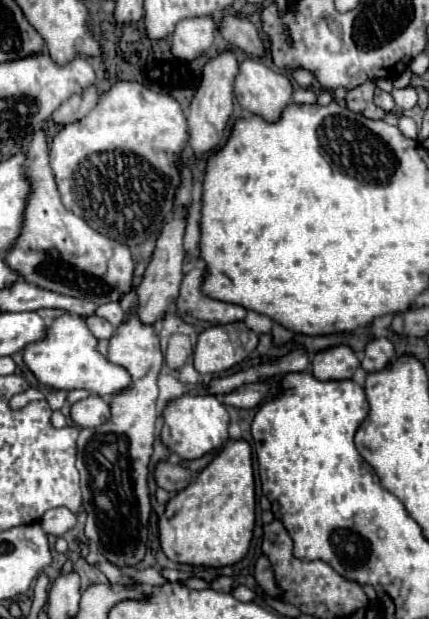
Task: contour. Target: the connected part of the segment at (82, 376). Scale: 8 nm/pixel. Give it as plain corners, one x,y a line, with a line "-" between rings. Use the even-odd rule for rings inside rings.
64,313
48,327
46,339
24,349
24,363
42,385
60,391
86,389
92,395
110,397
132,385
130,373
124,367
110,363
106,355
98,353
98,339
90,333
84,319
70,313

